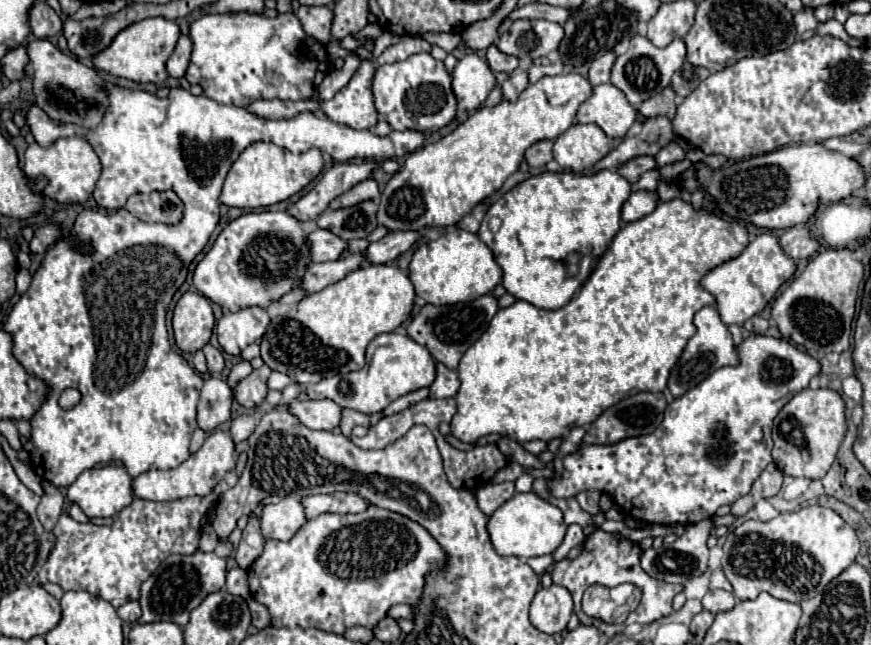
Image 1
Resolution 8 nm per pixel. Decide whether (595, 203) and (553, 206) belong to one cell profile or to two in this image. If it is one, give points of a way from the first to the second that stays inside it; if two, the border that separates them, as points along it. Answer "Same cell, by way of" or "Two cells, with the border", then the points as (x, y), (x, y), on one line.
Same cell, by way of (574, 206)

